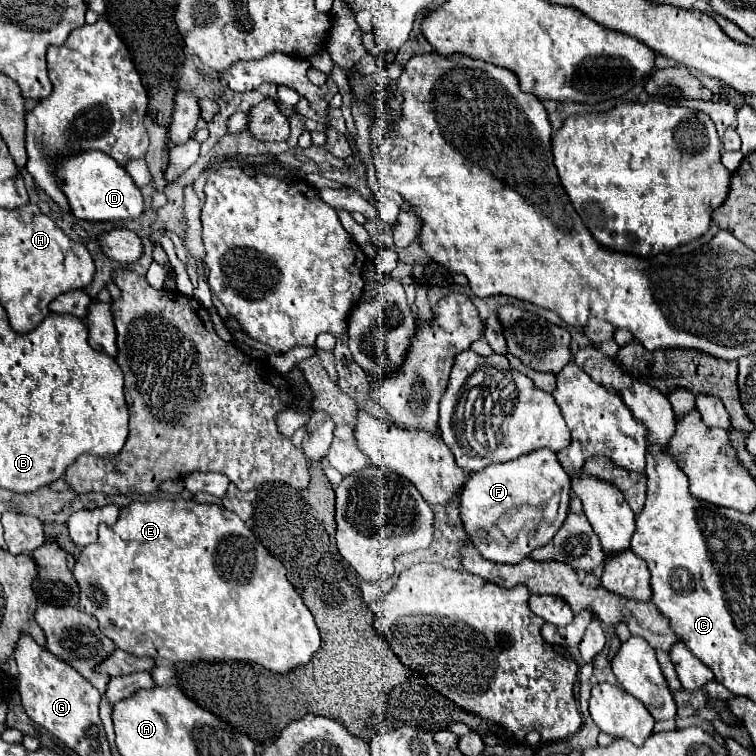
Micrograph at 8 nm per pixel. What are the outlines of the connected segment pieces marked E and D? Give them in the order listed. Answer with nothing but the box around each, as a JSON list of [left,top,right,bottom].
[[75,498,319,674],[57,152,145,222]]

